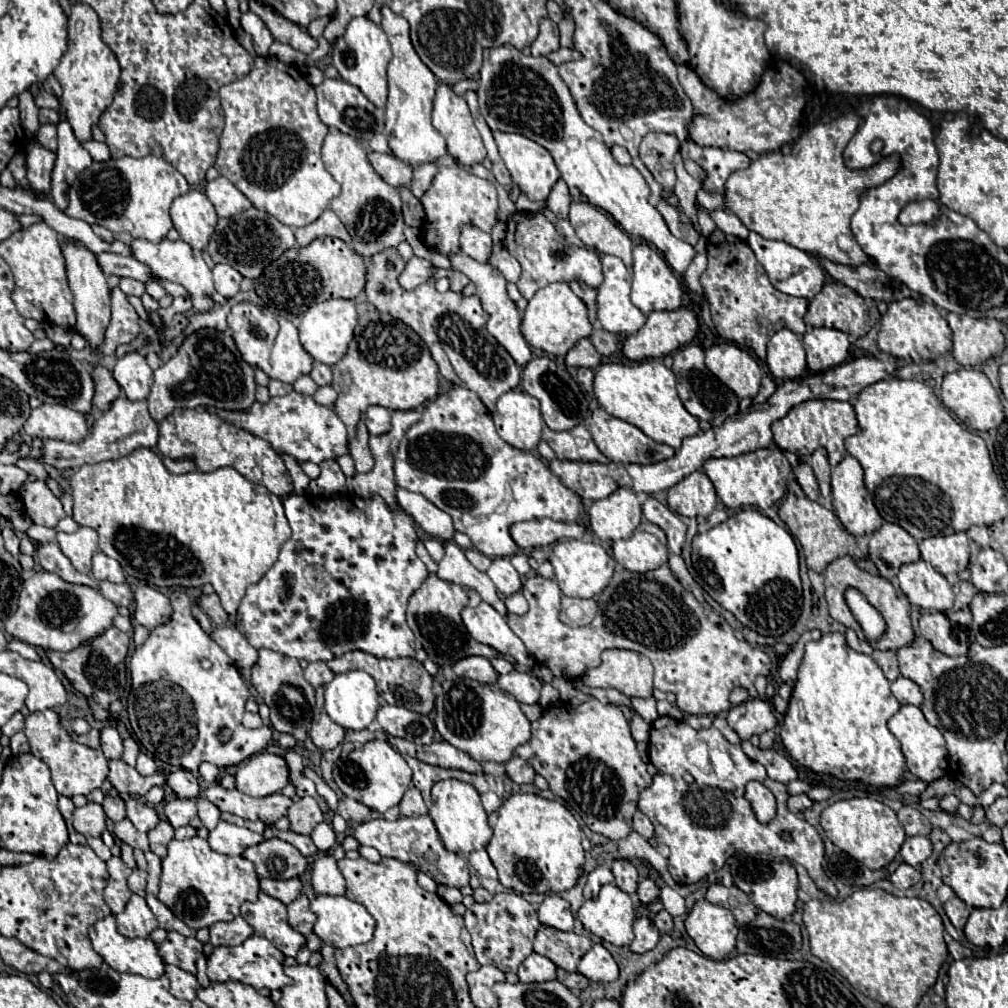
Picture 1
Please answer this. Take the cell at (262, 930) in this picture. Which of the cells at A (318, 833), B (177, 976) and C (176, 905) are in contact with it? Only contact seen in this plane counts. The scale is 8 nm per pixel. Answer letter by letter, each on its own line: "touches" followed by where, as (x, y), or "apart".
A: apart
B: apart
C: touches (249, 901)

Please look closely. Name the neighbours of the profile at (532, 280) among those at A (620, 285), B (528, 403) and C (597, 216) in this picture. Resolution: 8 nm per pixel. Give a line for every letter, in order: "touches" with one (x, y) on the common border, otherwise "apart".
A: touches (601, 270)
B: apart
C: touches (589, 247)

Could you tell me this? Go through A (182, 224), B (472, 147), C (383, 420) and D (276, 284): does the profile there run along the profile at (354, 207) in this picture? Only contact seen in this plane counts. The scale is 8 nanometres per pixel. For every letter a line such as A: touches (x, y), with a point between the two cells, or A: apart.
A: apart
B: apart
C: apart
D: touches (358, 253)

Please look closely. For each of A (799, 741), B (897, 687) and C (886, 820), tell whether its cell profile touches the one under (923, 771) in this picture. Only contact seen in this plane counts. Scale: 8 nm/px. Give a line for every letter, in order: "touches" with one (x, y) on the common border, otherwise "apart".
A: touches (896, 739)
B: touches (911, 704)
C: apart

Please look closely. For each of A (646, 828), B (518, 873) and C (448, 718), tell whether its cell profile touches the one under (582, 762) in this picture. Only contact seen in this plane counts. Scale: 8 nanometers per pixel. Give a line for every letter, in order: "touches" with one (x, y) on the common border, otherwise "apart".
A: touches (632, 820)
B: touches (564, 803)
C: touches (527, 740)

